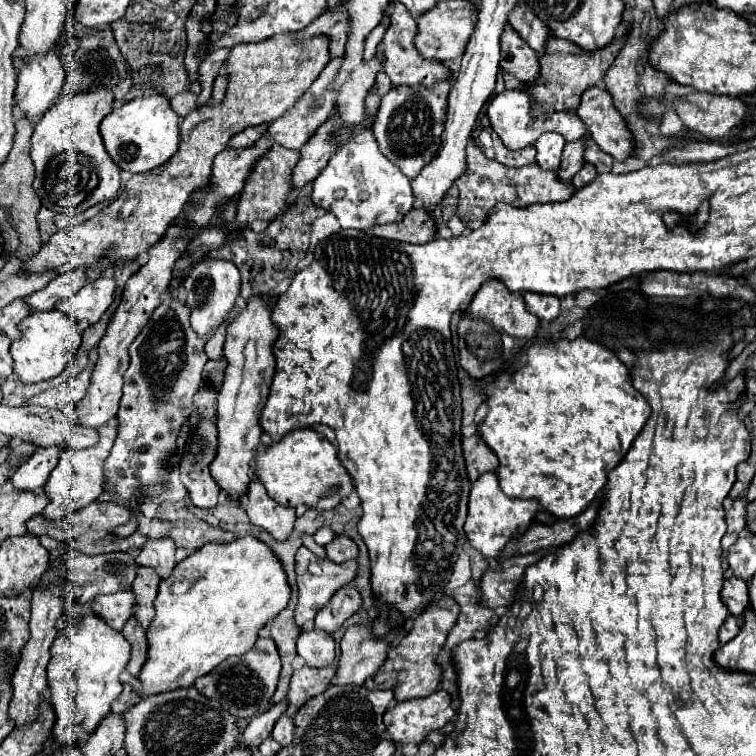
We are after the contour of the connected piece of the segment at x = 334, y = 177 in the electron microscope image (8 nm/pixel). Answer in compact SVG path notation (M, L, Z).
M368 121L366 129L356 135L340 129L336 137L342 137L344 147L340 147L334 157L330 157L326 169L314 179L312 201L318 207L332 211L346 229L372 229L376 225L402 221L416 199L410 179L380 153L370 125L372 123Z

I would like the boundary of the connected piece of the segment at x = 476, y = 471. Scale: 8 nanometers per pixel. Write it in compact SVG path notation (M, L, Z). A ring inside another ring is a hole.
M474 433L472 437L462 439L464 447L464 459L466 459L466 469L470 481L476 481L482 473L486 471L496 471L498 469L498 457L494 457L494 451L486 447L480 433Z

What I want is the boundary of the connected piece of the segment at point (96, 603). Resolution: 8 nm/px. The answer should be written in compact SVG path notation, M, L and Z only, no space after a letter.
M118 591L112 595L98 595L92 601L92 609L94 613L102 615L108 625L114 625L114 629L122 629L132 615L134 603L134 591Z

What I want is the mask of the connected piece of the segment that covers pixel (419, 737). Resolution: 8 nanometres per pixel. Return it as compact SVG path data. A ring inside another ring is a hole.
M438 689L422 699L396 701L394 707L384 713L384 721L394 743L420 745L430 731L444 727L450 719L454 719L454 715L452 697Z

